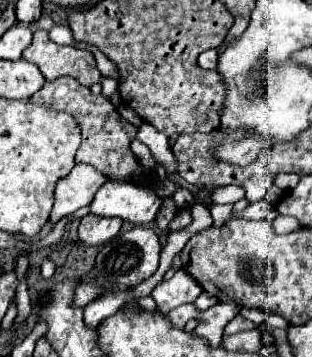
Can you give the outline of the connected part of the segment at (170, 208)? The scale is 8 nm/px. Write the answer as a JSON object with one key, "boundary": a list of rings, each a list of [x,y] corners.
{"boundary":[[[165,197],[162,199],[163,205],[156,217],[158,226],[167,232],[169,223],[174,219],[177,213],[177,207],[172,197]]]}

